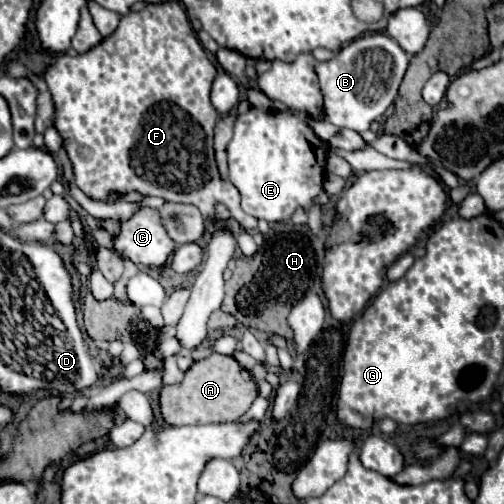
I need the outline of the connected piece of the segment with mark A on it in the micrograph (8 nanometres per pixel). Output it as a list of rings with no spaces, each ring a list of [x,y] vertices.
[[[209,355],[207,359],[195,361],[193,367],[185,373],[185,379],[179,385],[165,385],[161,391],[161,415],[169,425],[199,425],[199,423],[225,423],[225,421],[237,421],[243,417],[251,403],[257,399],[257,383],[253,375],[237,363],[235,357],[231,355]]]

